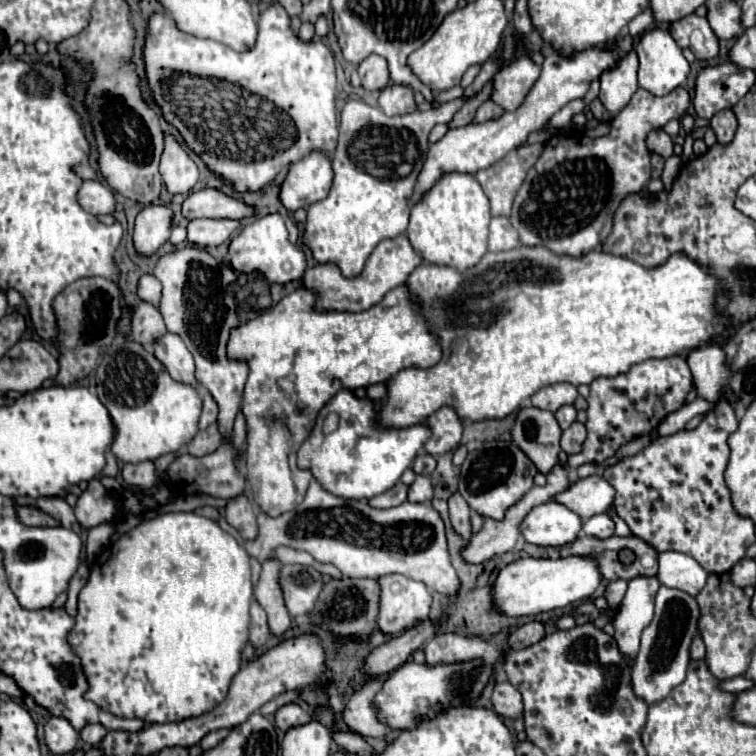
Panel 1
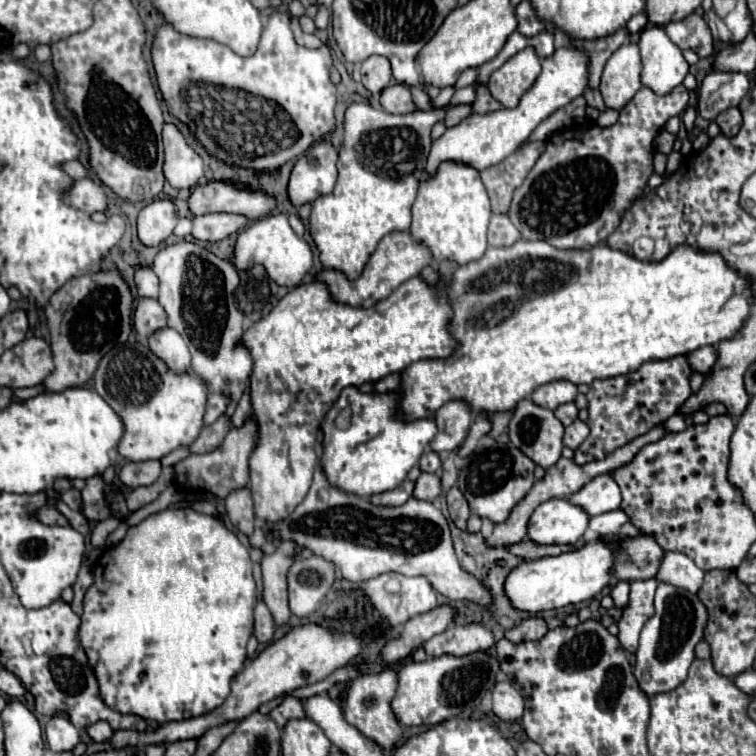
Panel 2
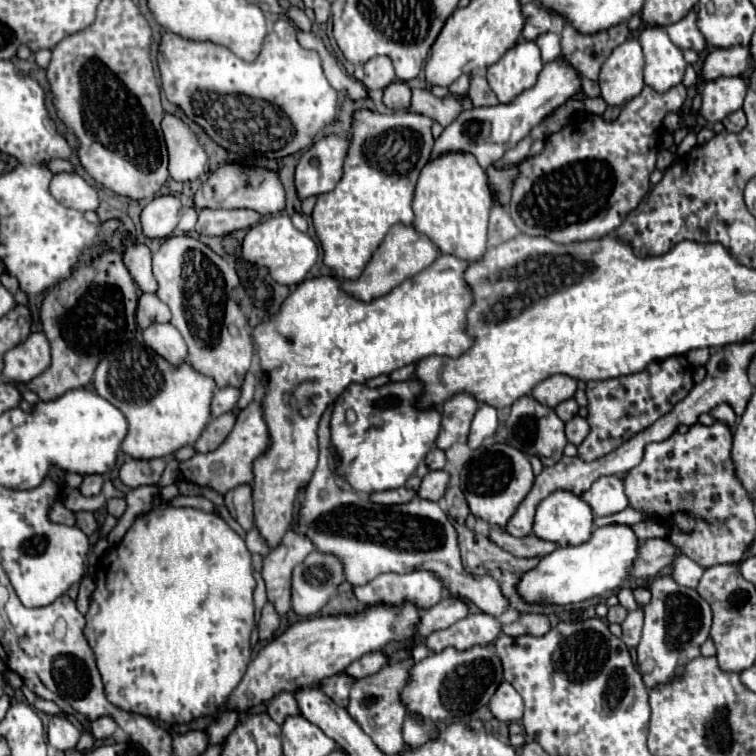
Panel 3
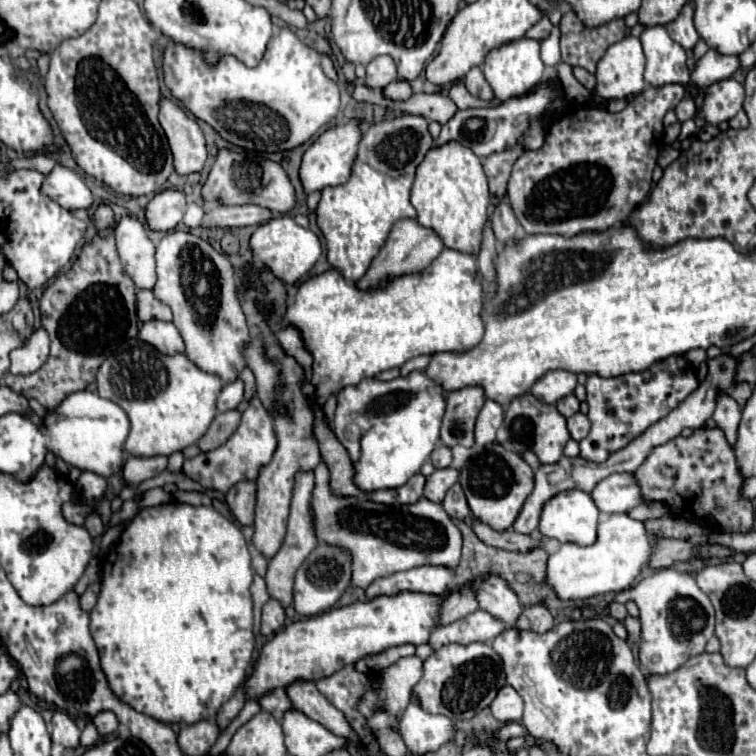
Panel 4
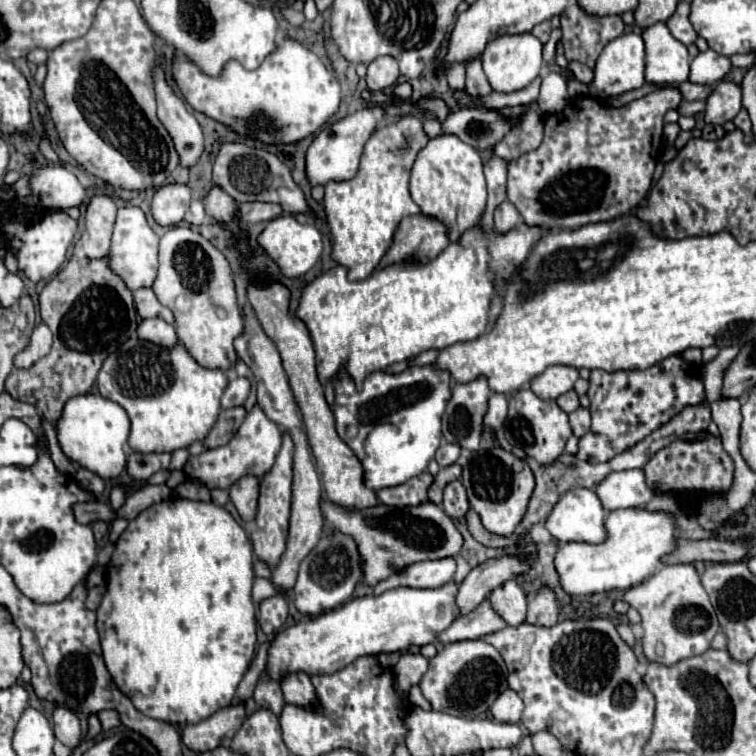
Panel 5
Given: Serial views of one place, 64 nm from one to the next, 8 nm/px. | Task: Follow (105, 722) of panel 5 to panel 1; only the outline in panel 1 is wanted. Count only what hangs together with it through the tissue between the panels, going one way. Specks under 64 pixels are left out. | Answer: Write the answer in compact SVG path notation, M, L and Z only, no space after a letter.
M88 724L88 726L84 726L84 730L80 732L80 738L86 742L86 744L90 744L90 746L96 746L96 744L100 744L100 740L106 736L106 728L102 726L102 724Z

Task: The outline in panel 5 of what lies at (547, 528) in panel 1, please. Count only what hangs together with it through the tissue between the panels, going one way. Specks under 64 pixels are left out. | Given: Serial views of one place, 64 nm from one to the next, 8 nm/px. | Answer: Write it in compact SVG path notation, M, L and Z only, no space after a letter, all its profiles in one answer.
M592 488L568 490L552 508L544 526L560 542L590 542L606 540L604 528L606 510Z

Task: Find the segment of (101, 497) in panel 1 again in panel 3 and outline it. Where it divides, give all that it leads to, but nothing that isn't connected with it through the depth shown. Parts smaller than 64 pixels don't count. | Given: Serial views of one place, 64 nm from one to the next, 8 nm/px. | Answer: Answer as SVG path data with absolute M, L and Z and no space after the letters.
M88 474L88 476L84 476L78 490L82 492L82 496L96 496L102 490L102 484L104 484L104 480L100 474Z

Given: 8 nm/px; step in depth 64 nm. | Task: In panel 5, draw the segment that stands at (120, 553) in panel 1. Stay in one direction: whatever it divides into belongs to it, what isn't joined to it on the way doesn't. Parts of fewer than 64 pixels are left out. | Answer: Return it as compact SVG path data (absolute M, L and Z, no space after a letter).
M170 498L158 504L152 504L136 518L130 520L128 528L120 534L116 542L116 550L112 554L108 566L108 590L102 598L98 614L98 632L104 652L104 662L116 682L116 686L132 700L132 704L146 716L158 718L170 724L196 724L212 716L216 710L228 706L236 694L236 688L250 666L256 648L256 616L252 604L252 582L254 582L254 568L252 568L252 544L244 528L234 520L234 516L214 502L200 502L200 500L186 500L186 498Z

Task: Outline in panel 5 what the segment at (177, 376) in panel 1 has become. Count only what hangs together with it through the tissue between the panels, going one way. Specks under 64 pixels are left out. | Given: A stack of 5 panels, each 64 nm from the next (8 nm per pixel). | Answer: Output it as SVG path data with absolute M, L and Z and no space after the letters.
M148 318L148 320L142 320L136 328L138 336L142 340L150 340L154 344L160 344L160 346L174 346L178 342L178 336L174 332L174 326L170 326L168 322L164 322L162 318Z

